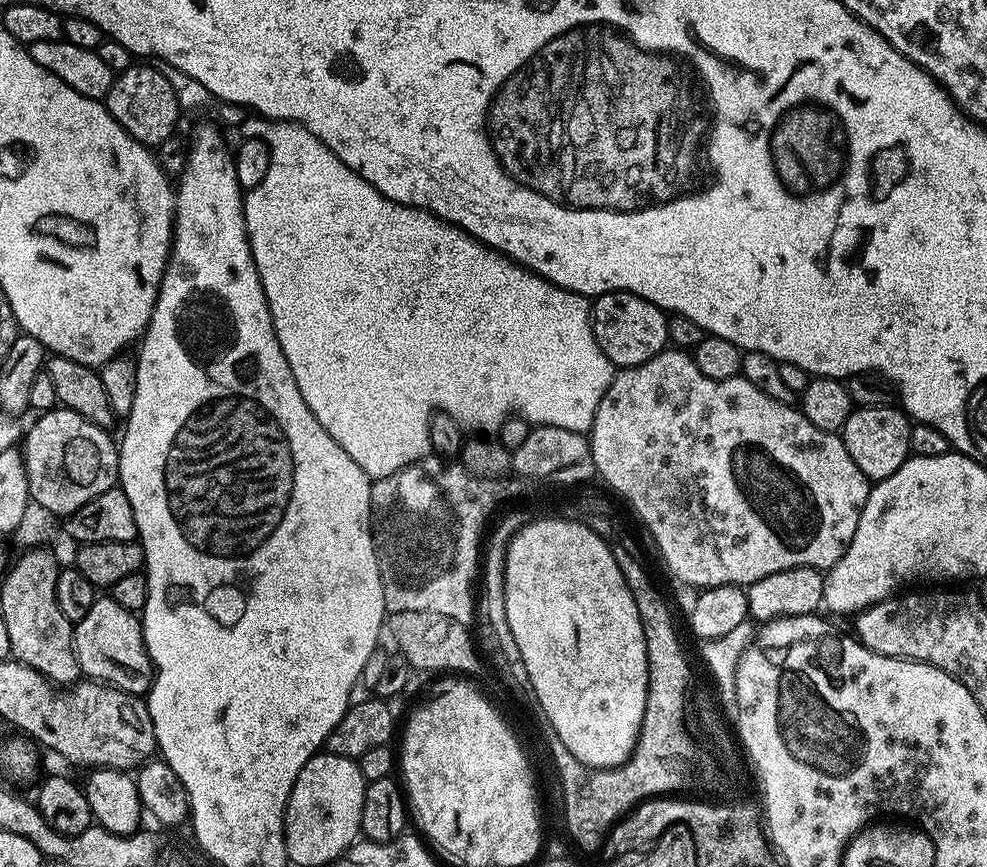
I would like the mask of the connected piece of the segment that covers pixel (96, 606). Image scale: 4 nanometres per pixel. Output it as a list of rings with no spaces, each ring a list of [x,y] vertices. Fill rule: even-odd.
[[[111,598],[94,599],[85,616],[75,621],[74,647],[76,659],[88,674],[95,673],[92,671],[95,670],[96,664],[102,663],[103,660],[124,672],[144,672],[150,668],[141,617]]]

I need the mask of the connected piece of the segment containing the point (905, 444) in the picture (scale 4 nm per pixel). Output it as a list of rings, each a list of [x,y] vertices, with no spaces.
[[[881,402],[871,406],[860,406],[846,418],[842,429],[842,439],[854,462],[862,470],[869,481],[875,482],[890,478],[894,470],[898,470],[908,461],[912,452],[911,432],[913,421],[899,407],[887,408]]]

